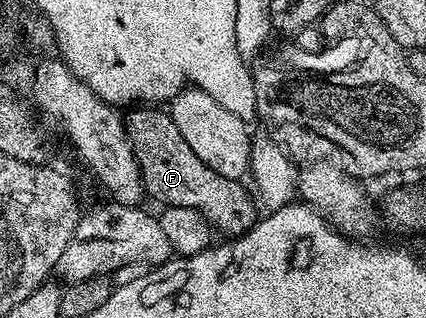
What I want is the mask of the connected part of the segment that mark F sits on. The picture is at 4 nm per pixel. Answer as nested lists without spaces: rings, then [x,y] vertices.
[[[135,105],[128,111],[131,112],[125,115],[127,140],[148,196],[152,195],[159,205],[197,209],[223,237],[243,235],[256,223],[257,203],[252,192],[247,192],[240,180],[221,177],[221,173],[209,169],[209,165],[189,149],[189,141],[181,137],[181,129],[177,129],[166,110],[155,105]]]

